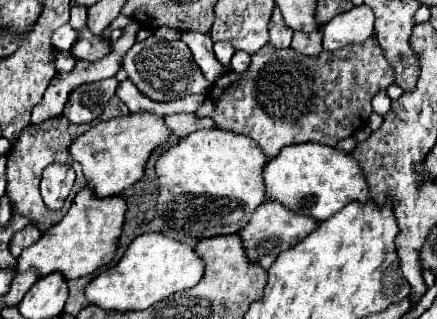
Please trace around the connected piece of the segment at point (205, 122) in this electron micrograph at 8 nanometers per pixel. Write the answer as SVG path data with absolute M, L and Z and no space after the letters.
M164 114L166 126L176 134L176 138L188 136L190 132L196 132L200 128L216 128L216 124L210 118L196 118L194 114Z

